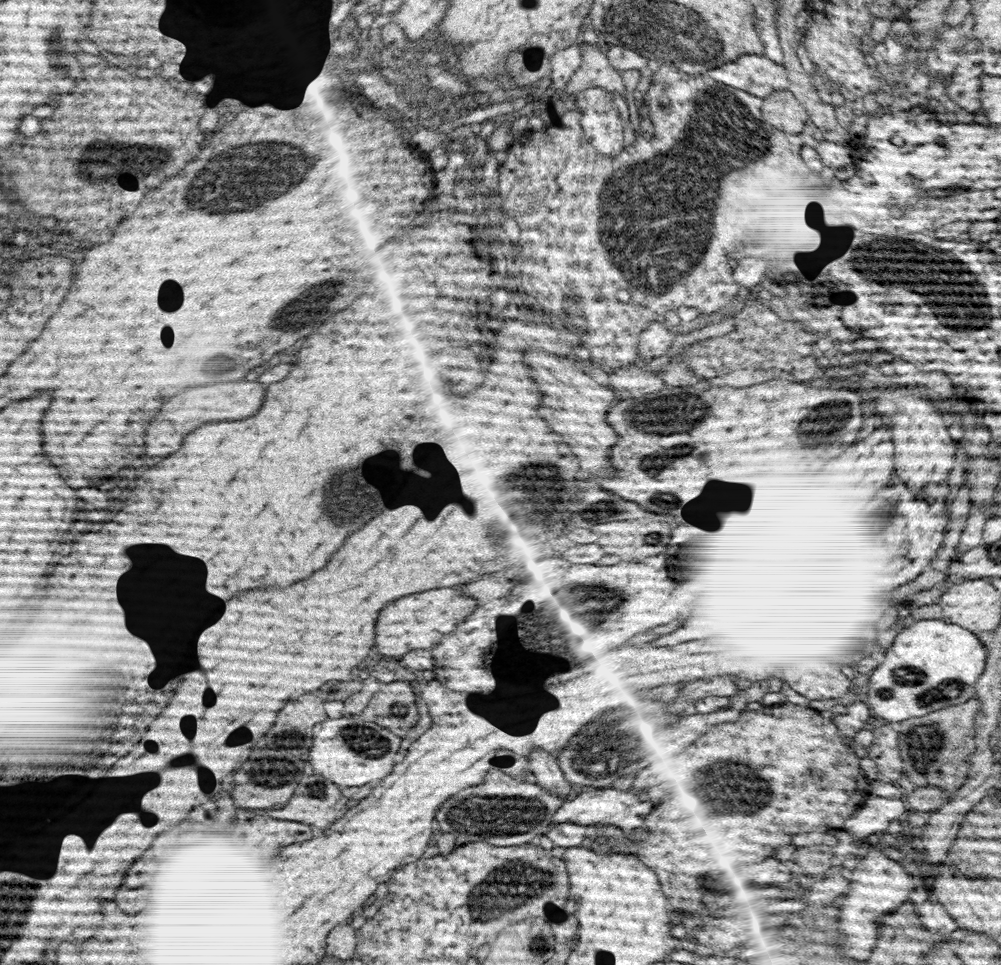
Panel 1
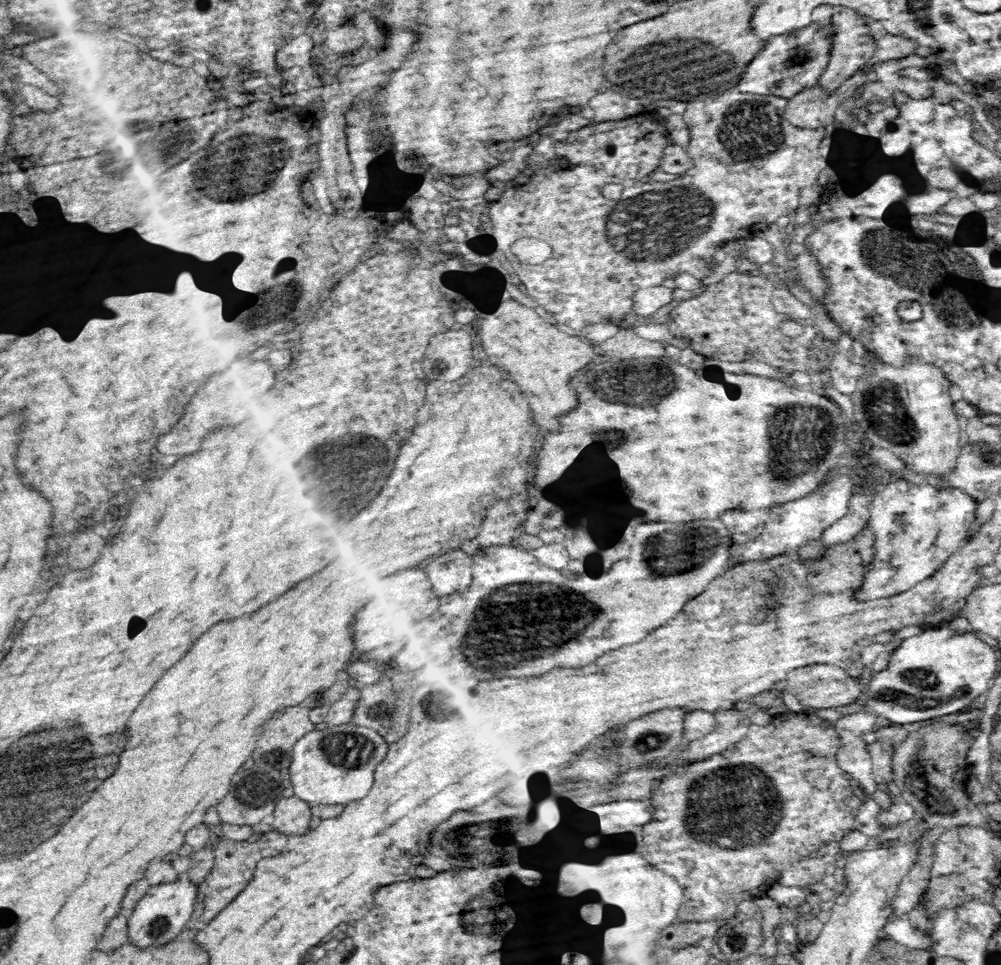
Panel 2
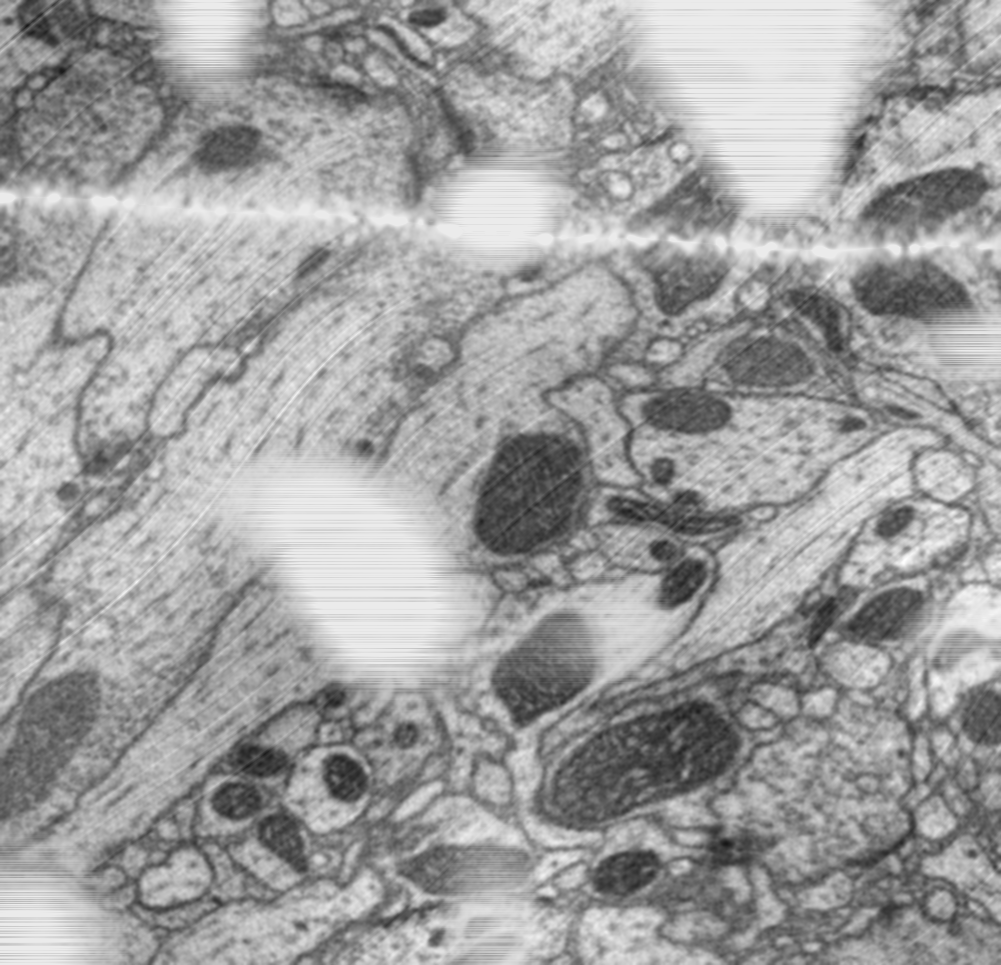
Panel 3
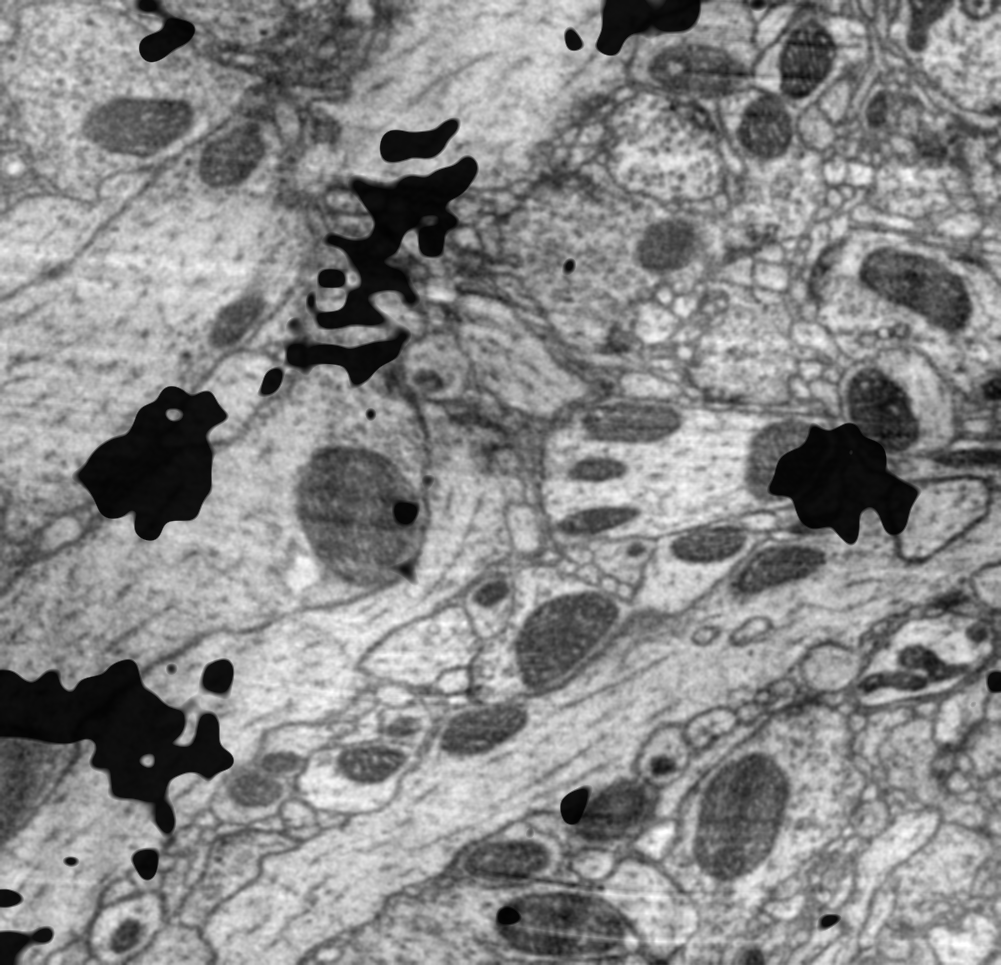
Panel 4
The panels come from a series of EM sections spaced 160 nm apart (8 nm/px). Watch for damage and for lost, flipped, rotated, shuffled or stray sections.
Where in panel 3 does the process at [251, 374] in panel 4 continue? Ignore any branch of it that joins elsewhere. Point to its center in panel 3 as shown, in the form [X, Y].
[186, 383]

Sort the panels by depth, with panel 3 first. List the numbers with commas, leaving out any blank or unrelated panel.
3, 1, 2, 4

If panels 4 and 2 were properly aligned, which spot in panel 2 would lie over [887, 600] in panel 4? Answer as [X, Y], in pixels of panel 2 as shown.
[878, 621]

